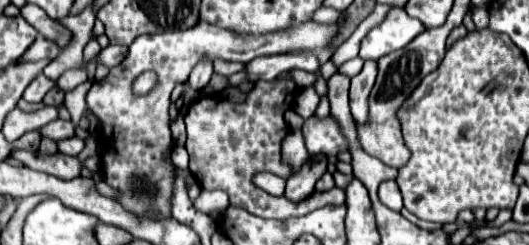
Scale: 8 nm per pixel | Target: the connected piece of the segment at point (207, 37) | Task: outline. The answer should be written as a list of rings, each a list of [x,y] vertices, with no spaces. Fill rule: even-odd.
[[[196,23],[194,27],[182,31],[164,31],[138,37],[130,45],[124,61],[112,67],[104,79],[94,81],[86,95],[86,105],[94,109],[98,119],[102,119],[102,171],[104,181],[122,193],[118,201],[124,207],[138,211],[138,215],[170,215],[174,169],[164,161],[164,151],[174,143],[170,135],[170,93],[178,83],[188,81],[200,59],[248,63],[250,59],[262,55],[294,53],[302,49],[316,51],[324,49],[336,33],[338,27],[330,31],[330,27],[318,27],[318,23],[302,23],[302,27],[296,27],[294,31],[266,35],[266,39],[238,39],[220,27]],[[150,69],[158,73],[158,85],[146,96],[135,96],[132,81]]]

